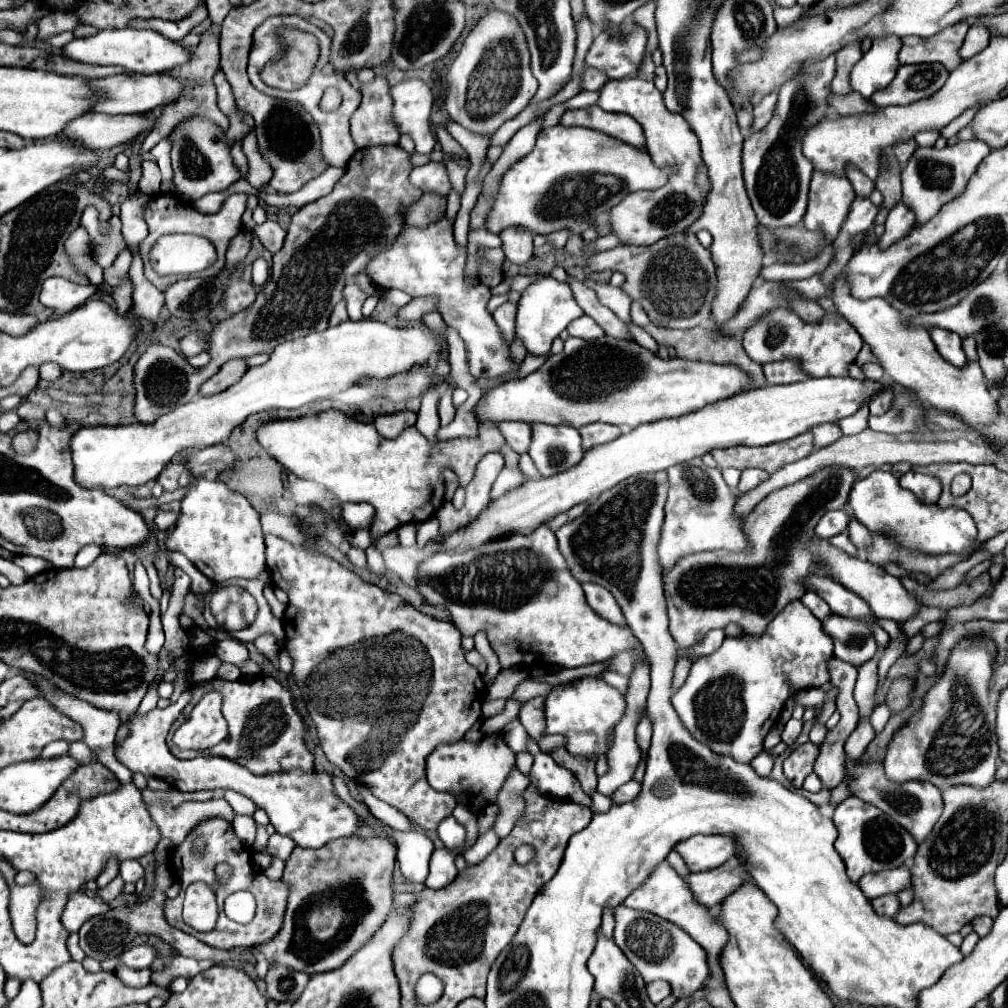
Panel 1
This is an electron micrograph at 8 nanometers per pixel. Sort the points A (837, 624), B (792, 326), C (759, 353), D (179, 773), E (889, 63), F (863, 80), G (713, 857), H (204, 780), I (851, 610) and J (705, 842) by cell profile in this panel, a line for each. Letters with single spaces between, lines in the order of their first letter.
A
B C
D H
E F
G J
I

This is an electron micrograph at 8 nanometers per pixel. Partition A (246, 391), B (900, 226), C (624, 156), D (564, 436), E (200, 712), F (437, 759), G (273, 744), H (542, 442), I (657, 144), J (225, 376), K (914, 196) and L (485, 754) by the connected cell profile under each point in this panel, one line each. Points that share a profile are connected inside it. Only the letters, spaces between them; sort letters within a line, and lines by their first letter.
A
B
C
D H
E
F L
G
I
J
K

